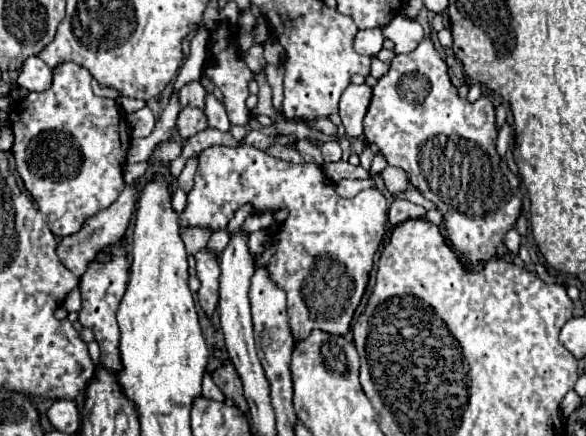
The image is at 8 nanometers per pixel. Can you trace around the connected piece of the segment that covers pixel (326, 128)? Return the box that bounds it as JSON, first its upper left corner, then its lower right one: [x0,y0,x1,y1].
[311,117,337,135]

